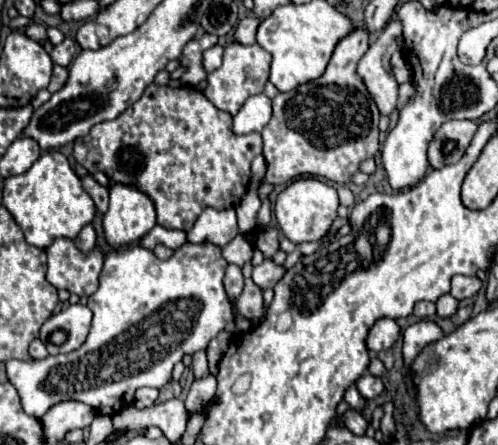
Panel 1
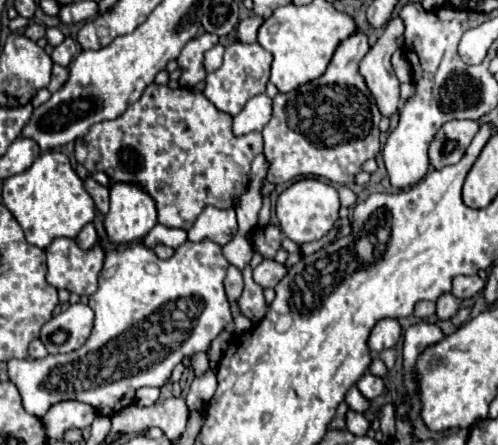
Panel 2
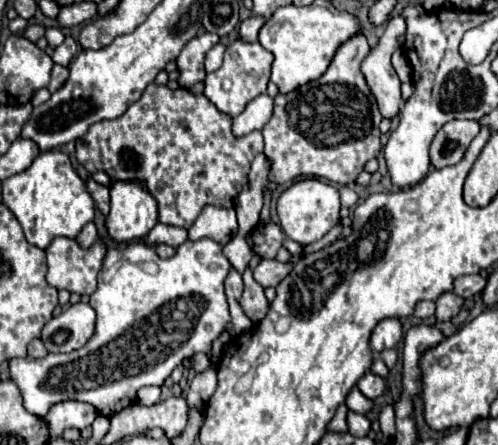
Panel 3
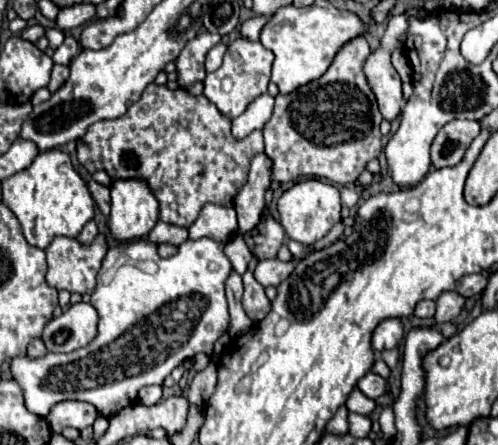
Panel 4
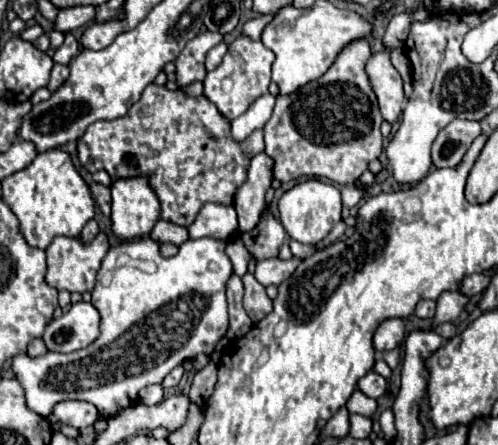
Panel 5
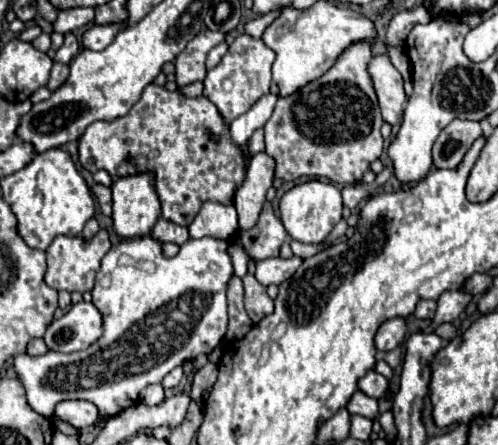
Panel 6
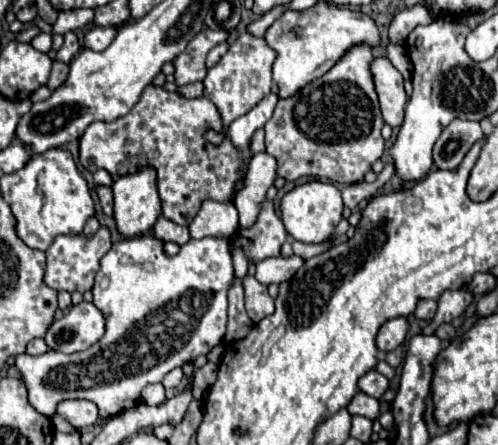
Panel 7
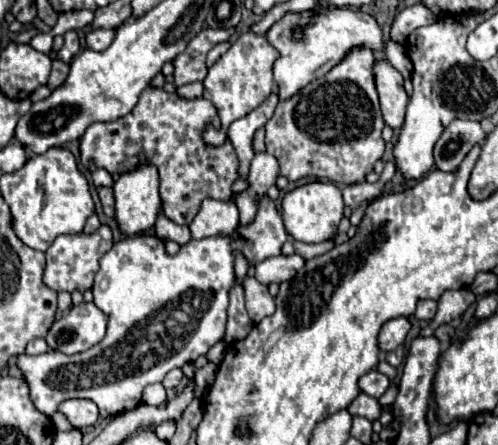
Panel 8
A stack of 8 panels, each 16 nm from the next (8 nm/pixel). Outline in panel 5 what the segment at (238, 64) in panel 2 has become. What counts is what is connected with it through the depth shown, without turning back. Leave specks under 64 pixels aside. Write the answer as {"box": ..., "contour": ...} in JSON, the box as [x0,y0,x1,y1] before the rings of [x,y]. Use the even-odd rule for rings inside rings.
{"box":[204,36,274,122],"contour":[[[238,36],[222,58],[222,64],[206,74],[204,78],[204,96],[216,104],[220,114],[232,122],[244,114],[260,96],[268,94],[270,86],[270,68],[274,62],[274,52],[262,44],[262,40],[252,40],[248,36]]]}

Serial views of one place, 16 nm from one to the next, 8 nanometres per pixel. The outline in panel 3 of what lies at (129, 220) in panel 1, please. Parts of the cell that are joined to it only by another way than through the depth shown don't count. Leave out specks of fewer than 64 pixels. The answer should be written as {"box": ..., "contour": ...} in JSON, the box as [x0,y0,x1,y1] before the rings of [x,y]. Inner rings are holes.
{"box":[106,180,158,242],"contour":[[[130,180],[130,182],[114,182],[110,186],[110,214],[106,220],[108,232],[116,242],[132,242],[134,238],[144,238],[154,224],[158,222],[158,202],[150,194],[144,182]]]}

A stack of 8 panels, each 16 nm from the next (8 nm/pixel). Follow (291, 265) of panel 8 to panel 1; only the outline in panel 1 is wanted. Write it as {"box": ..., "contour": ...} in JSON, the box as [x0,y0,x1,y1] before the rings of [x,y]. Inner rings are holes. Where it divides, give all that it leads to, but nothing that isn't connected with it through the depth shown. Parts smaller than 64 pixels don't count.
{"box":[252,260,286,290],"contour":[[[264,260],[260,266],[256,266],[252,270],[252,280],[262,290],[266,290],[266,288],[274,288],[282,280],[284,274],[286,274],[286,268],[282,264],[276,264],[272,260]]]}

